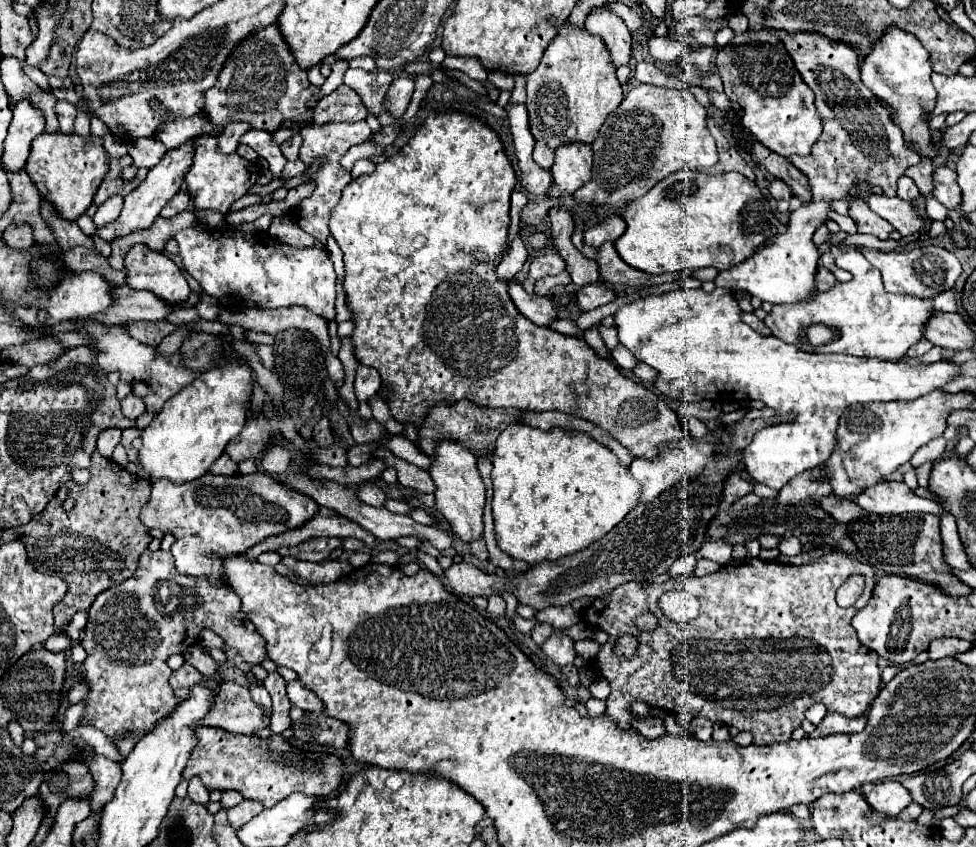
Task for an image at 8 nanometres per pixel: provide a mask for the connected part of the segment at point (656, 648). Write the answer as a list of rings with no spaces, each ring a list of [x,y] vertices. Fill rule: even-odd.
[[[828,552],[800,566],[750,558],[744,564],[726,564],[718,572],[708,574],[704,578],[676,576],[666,580],[664,584],[654,584],[648,588],[640,588],[640,584],[628,582],[626,586],[614,590],[614,594],[608,594],[606,598],[596,598],[594,604],[582,613],[586,622],[604,630],[610,636],[610,640],[600,648],[600,654],[596,656],[600,674],[608,680],[612,688],[612,694],[608,696],[606,714],[614,718],[620,728],[626,730],[630,728],[630,704],[634,700],[644,700],[652,708],[674,710],[676,696],[682,690],[692,690],[706,698],[702,716],[714,722],[722,722],[726,726],[736,726],[740,730],[752,732],[754,744],[760,746],[790,740],[792,730],[798,728],[804,720],[804,712],[816,702],[822,702],[828,712],[840,712],[844,716],[864,714],[870,702],[880,692],[878,656],[858,642],[850,620],[860,608],[868,604],[874,584],[874,570],[868,564],[860,564],[858,560],[848,558],[844,552]],[[856,572],[864,576],[864,592],[854,606],[840,608],[834,600],[836,590]],[[666,590],[692,592],[700,600],[698,618],[686,624],[676,624],[668,620],[658,606],[658,600]],[[646,610],[654,612],[660,620],[660,626],[654,632],[642,632],[634,626],[634,618]],[[622,634],[640,638],[640,652],[636,652],[632,658],[620,658],[614,654],[614,644]]]

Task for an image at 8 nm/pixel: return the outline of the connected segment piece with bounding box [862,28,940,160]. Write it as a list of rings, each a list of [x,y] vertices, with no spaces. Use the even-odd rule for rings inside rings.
[[[886,30],[882,40],[876,42],[872,52],[864,58],[862,64],[862,84],[874,92],[886,106],[894,108],[892,122],[902,130],[904,142],[916,154],[934,160],[940,152],[932,142],[930,130],[930,112],[934,110],[936,90],[932,86],[932,68],[930,68],[930,54],[926,48],[904,30]]]

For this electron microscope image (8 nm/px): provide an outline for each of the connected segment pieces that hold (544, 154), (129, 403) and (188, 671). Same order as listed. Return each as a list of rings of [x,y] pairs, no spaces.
[[[536,142],[534,152],[532,152],[532,158],[534,158],[534,162],[536,162],[538,166],[542,166],[542,168],[548,170],[548,168],[552,166],[552,162],[554,162],[554,151],[546,148],[542,142]]]
[[[128,394],[124,400],[122,400],[122,412],[126,412],[128,418],[138,418],[140,414],[146,412],[146,404],[140,396],[136,394]]]
[[[186,662],[180,670],[172,672],[172,676],[170,676],[170,686],[172,686],[172,688],[180,688],[180,686],[194,686],[200,678],[202,678],[202,676],[200,676],[200,672],[198,672],[194,666],[190,666],[190,664]]]

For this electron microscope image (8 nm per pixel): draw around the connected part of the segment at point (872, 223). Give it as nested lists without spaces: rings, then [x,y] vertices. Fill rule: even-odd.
[[[854,198],[854,200],[850,202],[848,216],[856,222],[860,234],[872,234],[872,236],[876,236],[876,238],[880,238],[880,240],[888,240],[890,232],[894,230],[884,218],[880,218],[878,214],[874,214],[874,212],[866,206],[866,202],[860,200],[860,198]]]

